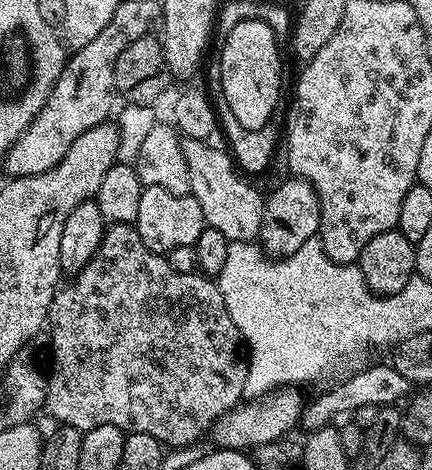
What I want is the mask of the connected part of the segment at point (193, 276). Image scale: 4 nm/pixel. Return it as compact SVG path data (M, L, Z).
M110 224L106 227L105 237L97 253L82 266L72 280L73 284L66 283L54 291L47 321L48 327L53 327L53 369L47 372L43 408L57 419L58 425L78 428L81 433L95 430L95 426L119 426L119 430L126 434L151 434L151 438L161 441L162 445L187 448L196 445L196 440L201 435L204 437L221 415L242 403L249 366L243 355L241 335L235 322L231 322L231 314L227 314L223 294L216 279L196 271L171 270L168 259L160 252L151 251L141 241L133 224Z

